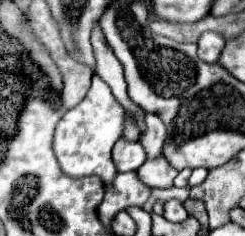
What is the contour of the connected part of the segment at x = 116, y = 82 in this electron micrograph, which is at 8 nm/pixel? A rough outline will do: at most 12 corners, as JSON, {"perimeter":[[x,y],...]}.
{"perimeter":[[93,23],[91,45],[95,73],[111,87],[115,99],[145,131],[145,111],[127,97],[123,65]]}

